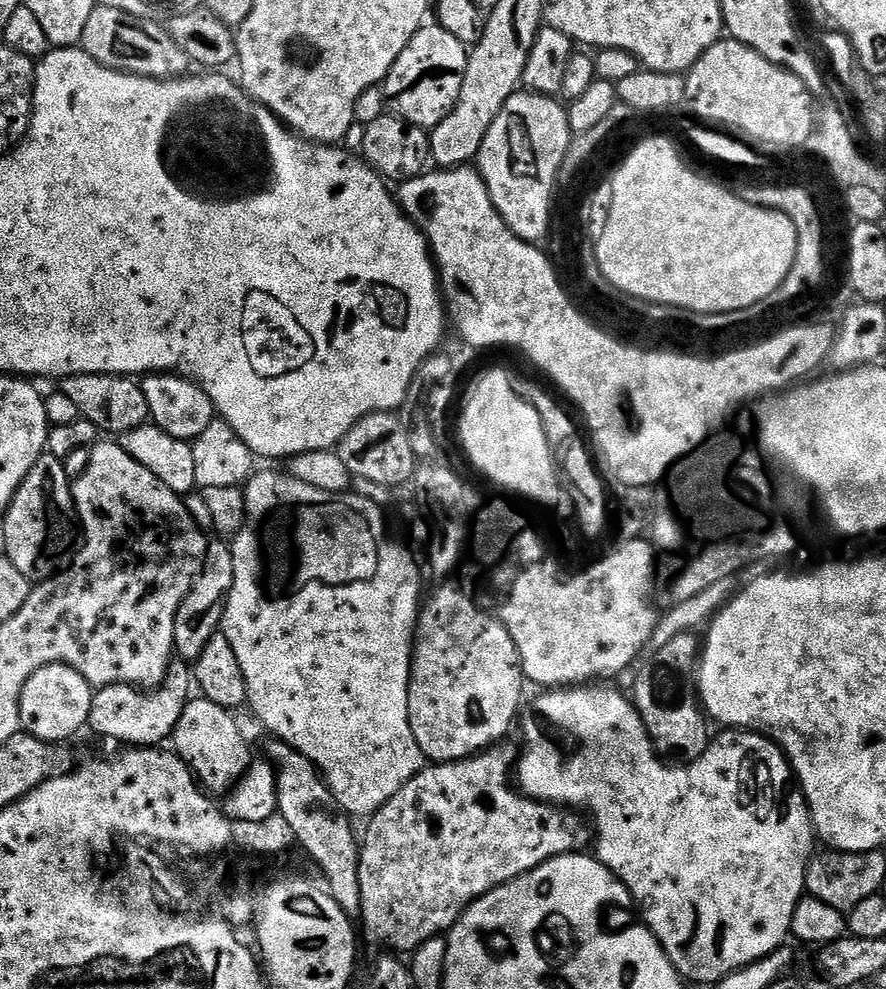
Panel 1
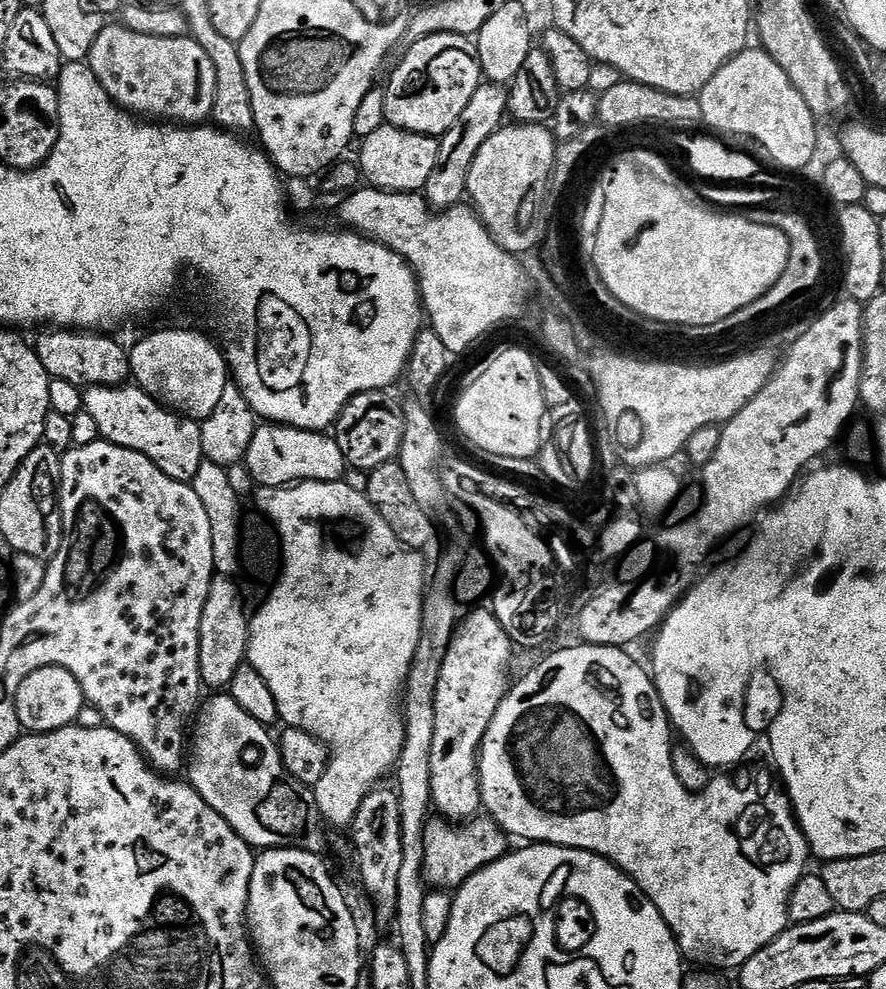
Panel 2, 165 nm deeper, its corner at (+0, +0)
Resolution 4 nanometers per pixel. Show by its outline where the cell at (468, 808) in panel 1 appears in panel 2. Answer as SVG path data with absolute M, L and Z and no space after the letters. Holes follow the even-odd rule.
M443 818L429 819L424 826L423 879L436 890L458 890L478 870L508 855L510 837L491 818L469 818L459 826Z

